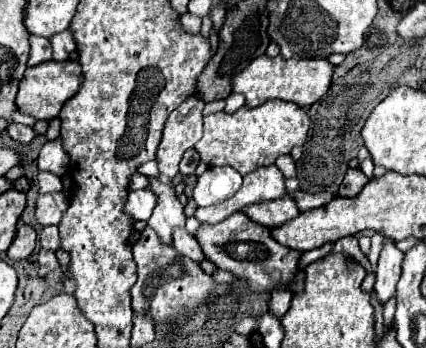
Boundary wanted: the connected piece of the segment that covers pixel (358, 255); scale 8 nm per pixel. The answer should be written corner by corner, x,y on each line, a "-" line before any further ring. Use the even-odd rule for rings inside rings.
348,236
339,239
334,243
331,253
342,253
346,256
351,256
359,261
360,265
364,267
367,274
372,272
371,264
367,257
360,250
358,239
356,236

